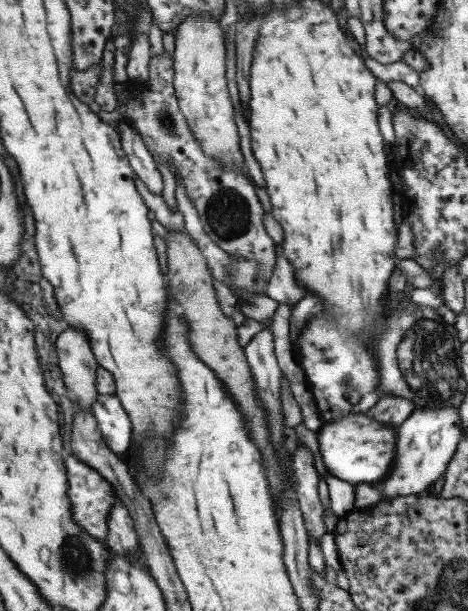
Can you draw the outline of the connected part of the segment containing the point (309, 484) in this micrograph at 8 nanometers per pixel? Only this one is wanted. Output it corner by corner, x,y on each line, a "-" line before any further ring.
306,446
294,448
293,467
298,479
298,500
308,528
308,535
312,536
321,547
322,535
328,534
324,525
322,499
320,499
320,473
316,469
316,457

